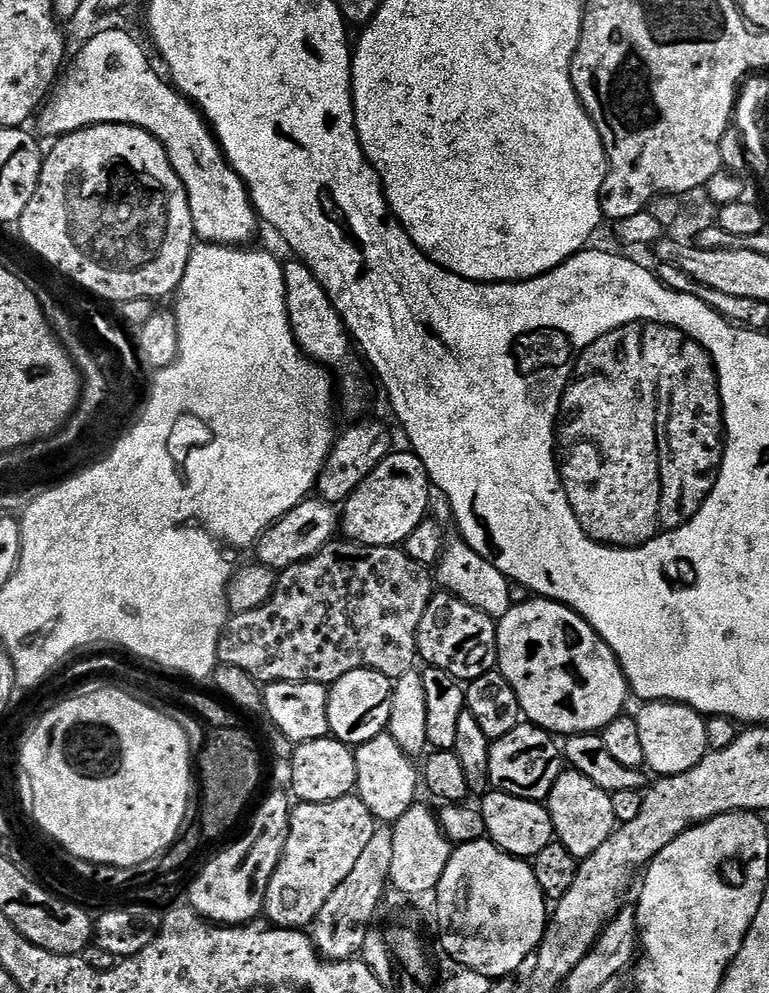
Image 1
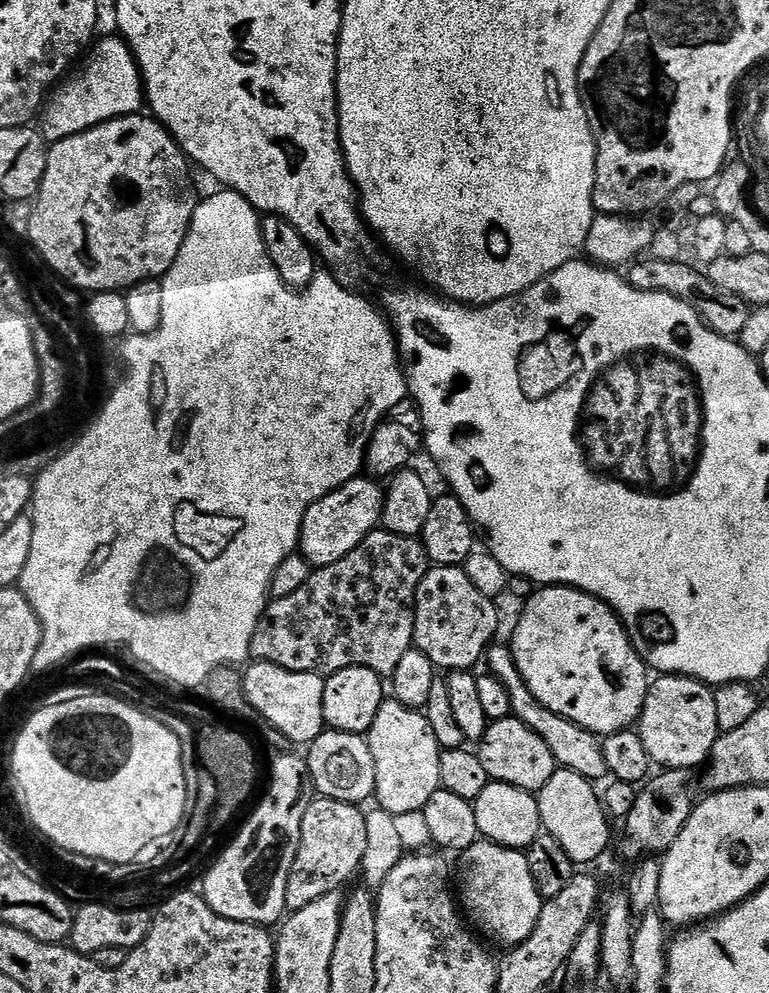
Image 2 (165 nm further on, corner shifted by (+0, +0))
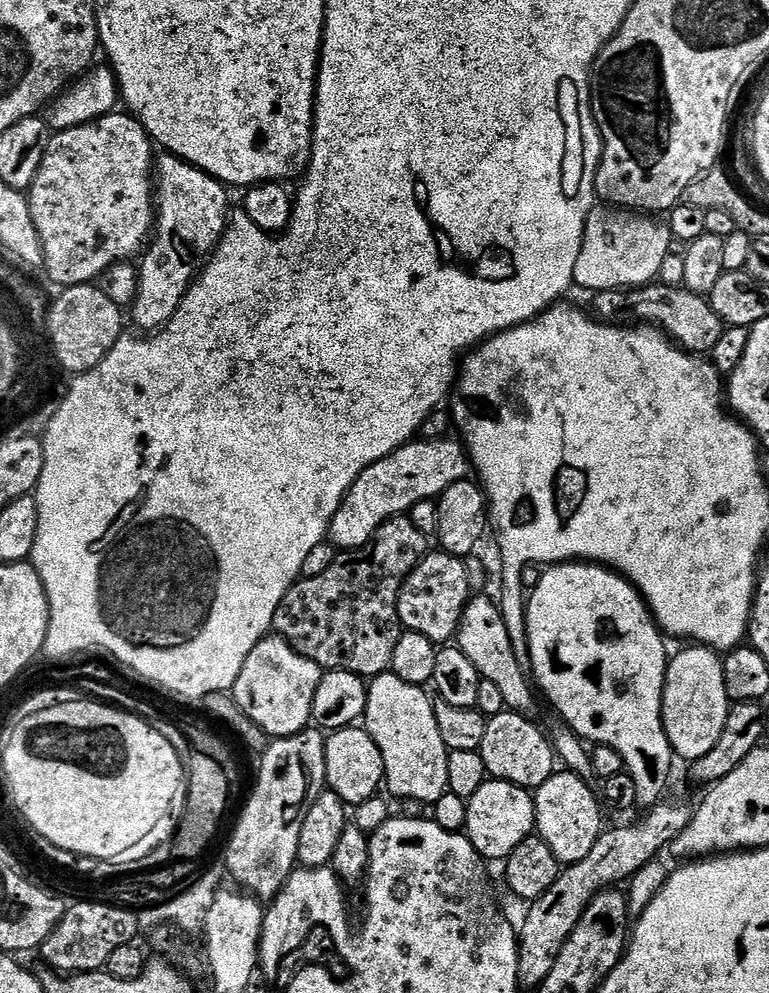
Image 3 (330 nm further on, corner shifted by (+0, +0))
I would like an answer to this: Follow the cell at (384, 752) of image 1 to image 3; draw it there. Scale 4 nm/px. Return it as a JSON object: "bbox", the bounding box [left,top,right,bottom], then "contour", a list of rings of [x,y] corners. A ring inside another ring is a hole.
{"bbox":[362,670,448,806],"contour":[[[391,670],[380,676],[371,677],[368,684],[368,701],[362,717],[363,727],[368,729],[370,738],[382,750],[384,763],[384,784],[401,801],[417,800],[427,806],[433,806],[448,792],[448,747],[442,742],[442,730],[438,730],[438,718],[433,697],[424,693],[425,689],[418,684],[402,682]]]}

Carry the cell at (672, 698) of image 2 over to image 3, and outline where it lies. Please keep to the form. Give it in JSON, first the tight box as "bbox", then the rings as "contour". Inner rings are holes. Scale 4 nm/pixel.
{"bbox":[662,646,729,762],"contour":[[[684,646],[669,659],[662,694],[662,722],[666,738],[679,759],[681,756],[685,762],[691,762],[710,754],[728,725],[729,711],[721,653],[707,646]]]}

